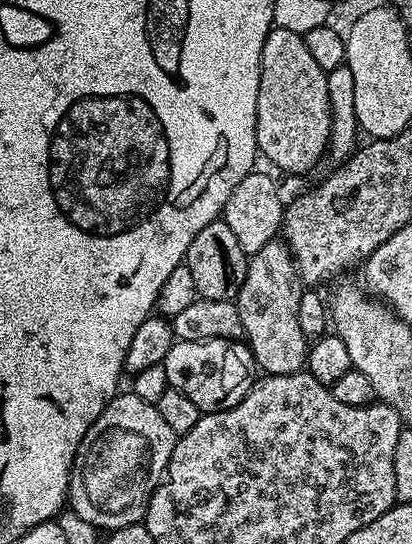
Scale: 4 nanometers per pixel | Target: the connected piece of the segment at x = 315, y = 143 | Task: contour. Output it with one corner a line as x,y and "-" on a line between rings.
271,28
260,59
260,95
256,103
258,152
286,173
306,173
327,156
330,107
326,73
308,55
301,33

